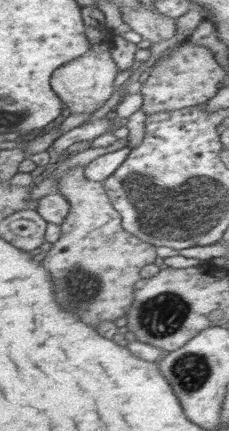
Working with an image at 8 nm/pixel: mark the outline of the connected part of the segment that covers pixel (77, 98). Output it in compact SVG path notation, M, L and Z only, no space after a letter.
M92 25L86 26L84 34L90 45L85 56L69 61L69 65L63 65L61 69L57 69L57 73L53 73L53 91L73 115L94 113L117 89L113 83L118 67L111 56L115 34L105 27L101 29Z

